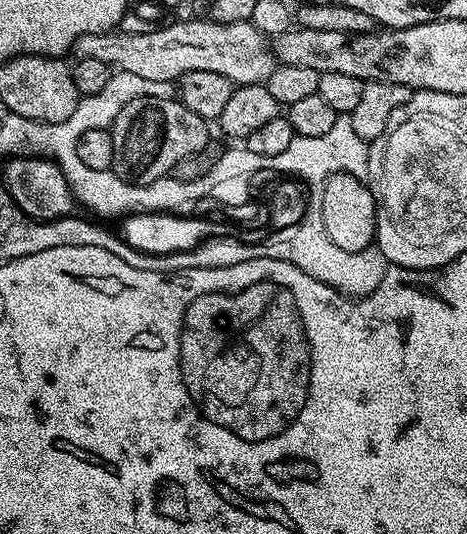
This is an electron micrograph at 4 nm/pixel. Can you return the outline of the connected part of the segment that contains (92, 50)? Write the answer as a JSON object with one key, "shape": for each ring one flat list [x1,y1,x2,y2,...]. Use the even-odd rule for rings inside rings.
{"shape":[[197,18,194,20,176,20,174,24,146,30,144,32,111,33,95,32,80,35,75,40,72,52,77,59,97,58,106,62,119,71,137,74,138,77,148,78,150,81,177,81,194,70,205,70,207,73,218,73,222,77,230,78,235,85,265,83,273,72,276,59,267,39,251,24,246,23,215,23,211,18]]}

